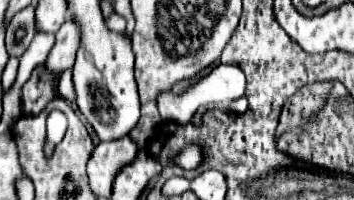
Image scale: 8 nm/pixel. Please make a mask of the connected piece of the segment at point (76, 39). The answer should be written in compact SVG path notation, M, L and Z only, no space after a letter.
M68 18L56 32L56 44L46 60L46 66L50 66L50 70L54 70L56 74L60 74L66 68L72 68L76 52L80 48L80 36L80 24L74 18Z

